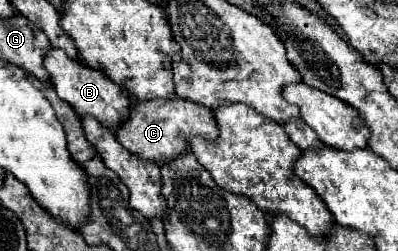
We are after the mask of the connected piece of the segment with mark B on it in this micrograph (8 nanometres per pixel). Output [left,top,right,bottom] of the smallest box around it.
[43,47,129,129]

